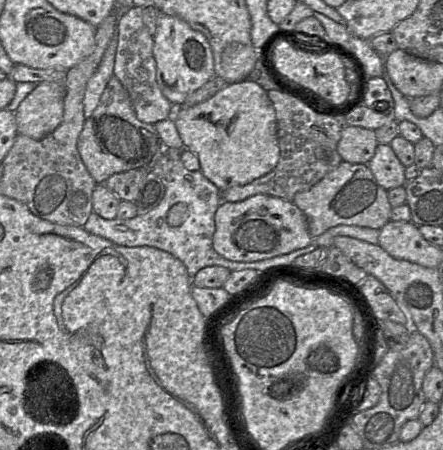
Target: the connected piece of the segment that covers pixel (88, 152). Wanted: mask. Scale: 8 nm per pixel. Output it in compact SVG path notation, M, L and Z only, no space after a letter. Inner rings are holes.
M115 75L107 83L91 116L85 119L77 148L86 169L97 184L104 184L110 176L116 173L139 168L150 170L164 149L154 125L143 123L136 117L129 94Z

